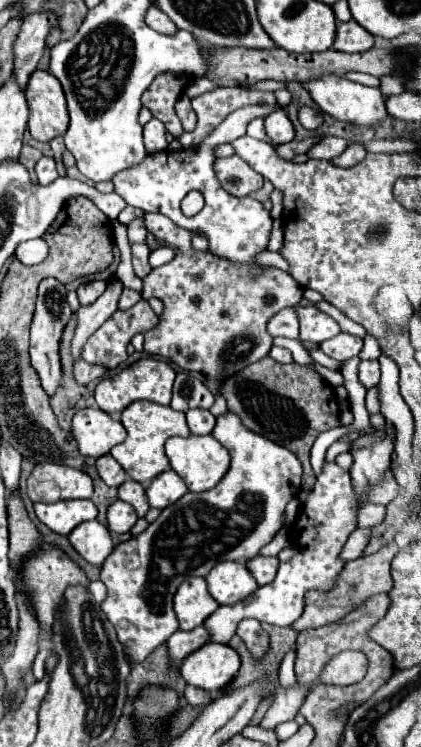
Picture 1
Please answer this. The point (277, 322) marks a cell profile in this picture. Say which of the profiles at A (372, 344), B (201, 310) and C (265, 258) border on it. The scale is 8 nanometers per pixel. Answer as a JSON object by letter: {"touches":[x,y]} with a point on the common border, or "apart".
{"A":"apart","B":{"touches":[273,315]},"C":"apart"}

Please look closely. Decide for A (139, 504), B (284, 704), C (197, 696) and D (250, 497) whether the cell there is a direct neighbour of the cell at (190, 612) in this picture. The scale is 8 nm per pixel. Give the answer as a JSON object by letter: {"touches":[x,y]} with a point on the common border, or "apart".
{"A":"apart","B":"apart","C":"apart","D":{"touches":[175,594]}}

